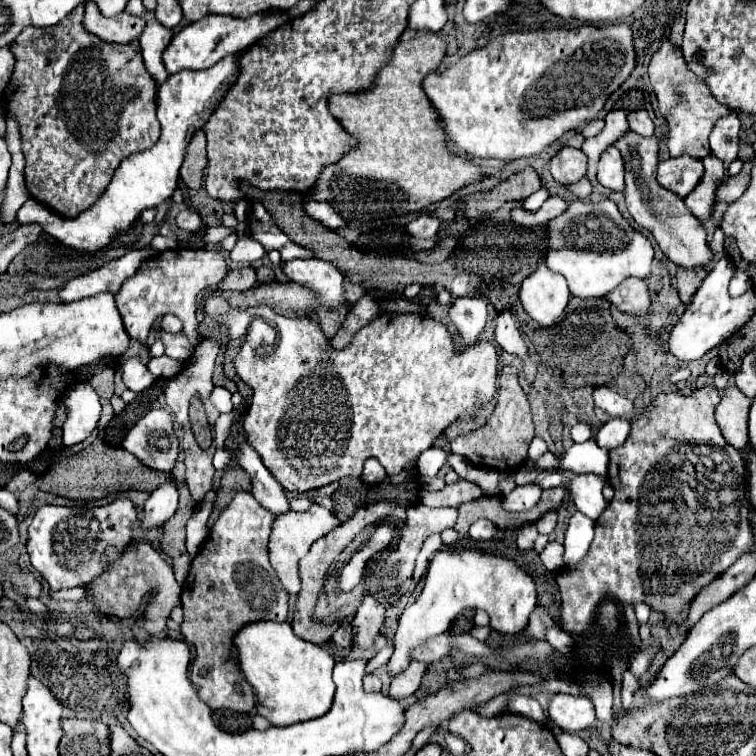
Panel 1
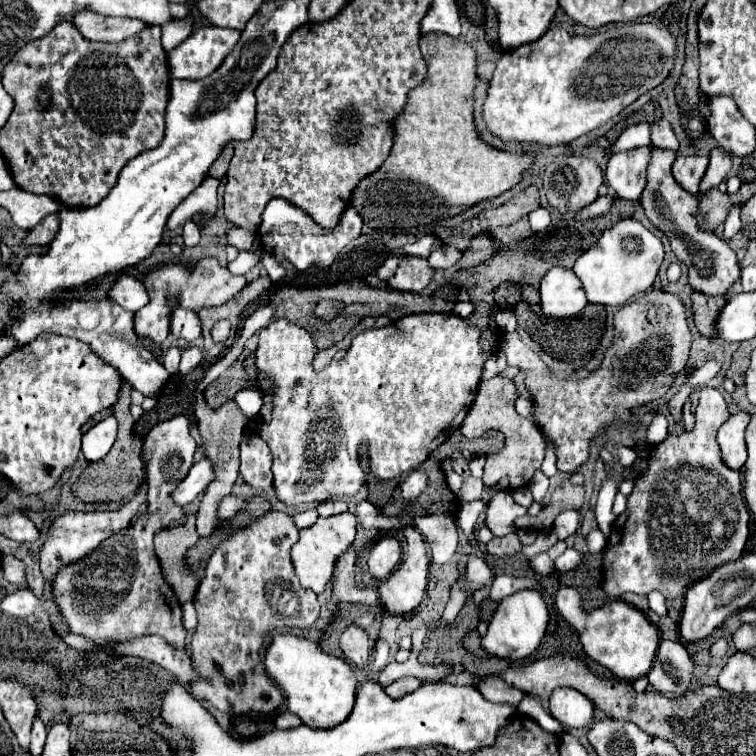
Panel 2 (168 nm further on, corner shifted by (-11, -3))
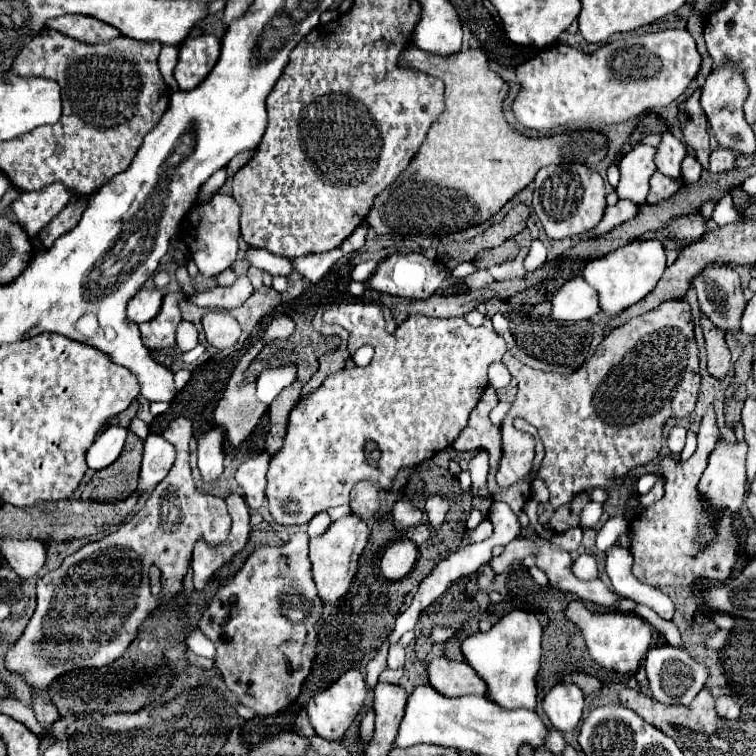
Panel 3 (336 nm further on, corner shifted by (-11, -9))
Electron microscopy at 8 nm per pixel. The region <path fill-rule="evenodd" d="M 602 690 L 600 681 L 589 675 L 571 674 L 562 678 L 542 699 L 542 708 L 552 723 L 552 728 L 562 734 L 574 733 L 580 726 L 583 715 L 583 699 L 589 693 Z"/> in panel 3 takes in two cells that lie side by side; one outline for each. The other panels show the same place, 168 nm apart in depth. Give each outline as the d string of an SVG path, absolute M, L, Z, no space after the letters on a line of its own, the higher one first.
M571 674L566 676L566 678L562 678L562 682L567 683L575 683L580 687L583 694L589 696L589 693L595 693L595 691L602 690L600 681L598 681L595 677L589 675L579 674Z
M558 682L542 699L542 708L546 717L552 723L552 728L562 734L574 733L580 726L583 715L583 694L577 684Z

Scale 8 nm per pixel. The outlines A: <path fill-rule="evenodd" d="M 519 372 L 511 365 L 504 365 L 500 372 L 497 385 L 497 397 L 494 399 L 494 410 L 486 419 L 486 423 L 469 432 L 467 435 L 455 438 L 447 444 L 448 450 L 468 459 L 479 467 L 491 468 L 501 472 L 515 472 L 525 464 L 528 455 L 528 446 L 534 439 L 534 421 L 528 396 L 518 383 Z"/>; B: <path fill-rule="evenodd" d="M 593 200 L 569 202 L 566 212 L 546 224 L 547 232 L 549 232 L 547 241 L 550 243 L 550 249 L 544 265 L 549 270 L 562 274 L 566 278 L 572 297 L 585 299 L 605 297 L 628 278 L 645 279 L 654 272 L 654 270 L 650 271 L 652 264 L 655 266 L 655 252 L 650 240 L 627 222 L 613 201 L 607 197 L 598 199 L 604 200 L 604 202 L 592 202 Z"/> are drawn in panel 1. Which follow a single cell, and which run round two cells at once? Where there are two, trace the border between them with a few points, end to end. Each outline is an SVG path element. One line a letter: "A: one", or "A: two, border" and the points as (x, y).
A: one
B: one

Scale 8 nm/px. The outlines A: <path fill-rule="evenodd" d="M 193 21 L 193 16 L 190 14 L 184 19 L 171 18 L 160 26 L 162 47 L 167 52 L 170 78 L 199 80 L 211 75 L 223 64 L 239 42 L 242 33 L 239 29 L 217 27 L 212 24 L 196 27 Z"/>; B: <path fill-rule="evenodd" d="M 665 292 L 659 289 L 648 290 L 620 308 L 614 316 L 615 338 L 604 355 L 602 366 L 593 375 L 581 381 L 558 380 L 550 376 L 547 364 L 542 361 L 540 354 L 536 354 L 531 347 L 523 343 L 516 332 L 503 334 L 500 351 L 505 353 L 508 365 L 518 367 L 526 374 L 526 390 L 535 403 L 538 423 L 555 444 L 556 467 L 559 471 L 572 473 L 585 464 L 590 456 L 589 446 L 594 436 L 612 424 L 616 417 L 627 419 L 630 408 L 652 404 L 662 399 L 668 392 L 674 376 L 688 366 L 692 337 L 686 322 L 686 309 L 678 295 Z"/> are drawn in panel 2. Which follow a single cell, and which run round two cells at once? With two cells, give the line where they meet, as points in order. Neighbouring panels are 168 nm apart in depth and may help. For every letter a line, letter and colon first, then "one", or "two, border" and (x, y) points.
A: two, border (195, 26), (179, 44), (167, 52)
B: one

